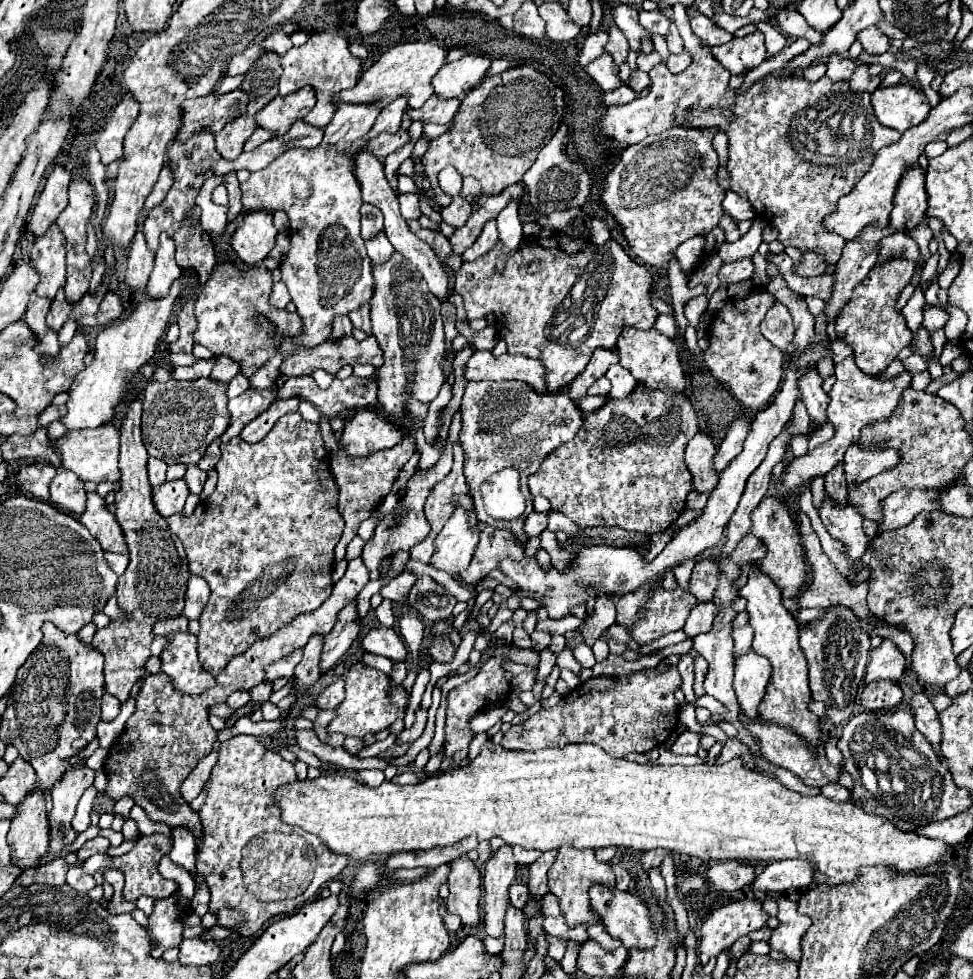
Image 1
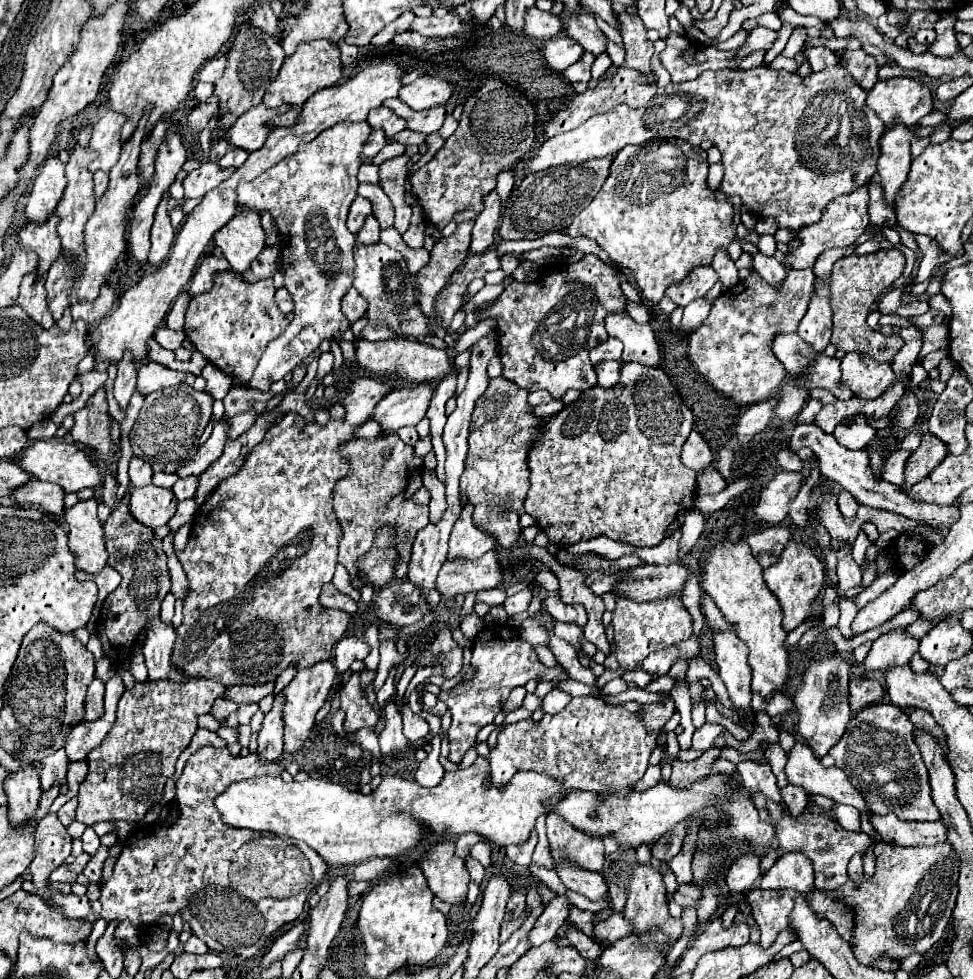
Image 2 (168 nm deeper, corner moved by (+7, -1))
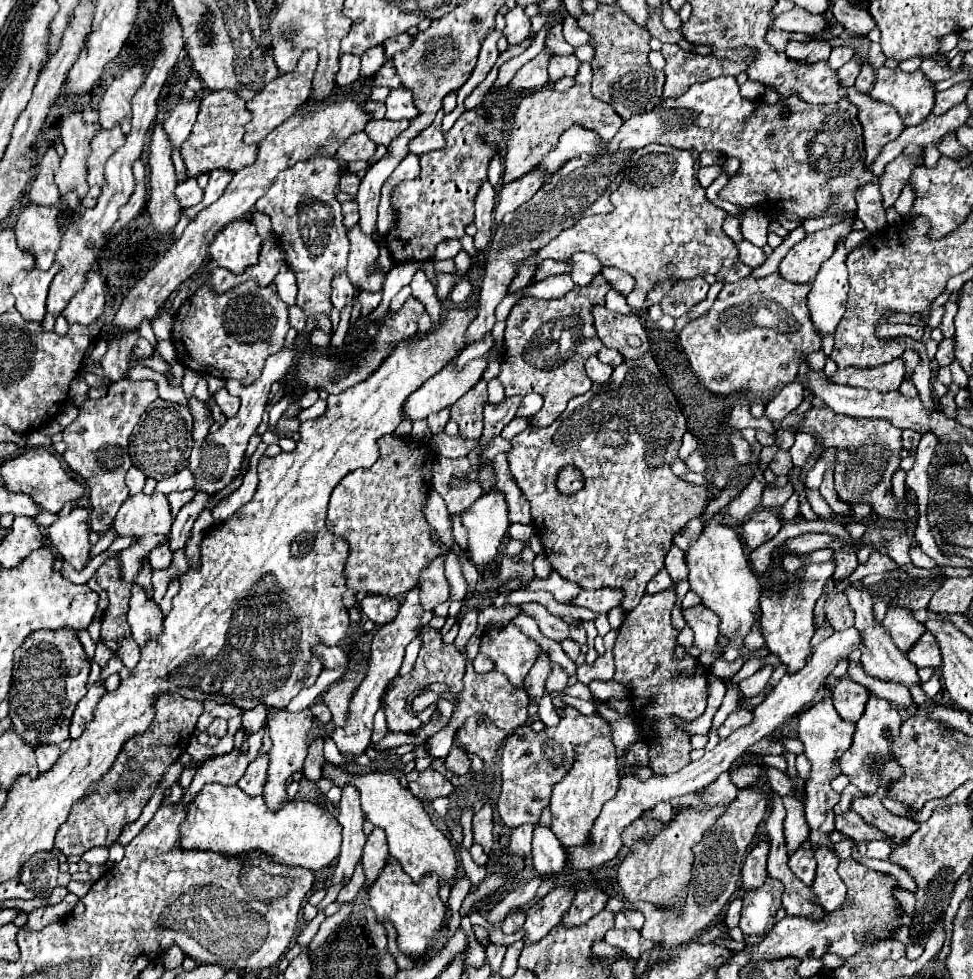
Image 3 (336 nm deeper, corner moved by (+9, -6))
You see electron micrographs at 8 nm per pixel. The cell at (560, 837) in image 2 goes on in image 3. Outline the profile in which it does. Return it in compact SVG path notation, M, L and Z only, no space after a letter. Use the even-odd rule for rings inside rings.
M595 738L593 742L579 746L573 768L561 782L555 784L551 796L551 830L565 848L585 846L591 842L591 828L599 816L603 804L611 800L619 788L619 770L615 758L615 746L611 738Z

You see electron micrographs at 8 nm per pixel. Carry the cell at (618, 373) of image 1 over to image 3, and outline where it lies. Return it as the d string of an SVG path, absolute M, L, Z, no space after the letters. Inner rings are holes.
M591 356L587 362L585 362L585 370L587 370L587 376L595 382L595 384L603 384L603 382L609 382L611 378L611 372L613 368L599 362L597 356Z

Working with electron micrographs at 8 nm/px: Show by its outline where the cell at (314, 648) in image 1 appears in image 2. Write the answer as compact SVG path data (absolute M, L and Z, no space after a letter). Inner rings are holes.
M275 695L273 709L263 719L263 729L259 731L259 759L265 763L275 763L283 753L283 719L279 717L279 695Z

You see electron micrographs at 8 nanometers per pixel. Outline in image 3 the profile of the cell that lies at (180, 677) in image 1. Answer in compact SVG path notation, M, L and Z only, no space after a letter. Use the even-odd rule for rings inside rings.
M133 586L131 608L127 614L127 622L133 632L133 640L143 648L149 640L161 636L163 630L163 614L161 608L147 598L141 586Z

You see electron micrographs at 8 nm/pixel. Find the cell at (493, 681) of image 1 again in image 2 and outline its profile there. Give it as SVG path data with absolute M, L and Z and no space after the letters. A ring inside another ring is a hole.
M493 625L489 629L483 629L475 637L473 645L473 659L471 663L477 667L477 673L473 679L469 679L463 685L455 685L449 691L441 691L437 699L447 703L453 723L447 731L449 735L449 755L447 759L451 763L461 763L463 755L475 745L475 737L481 731L481 727L493 723L495 715L499 713L499 701L507 697L507 693L519 685L525 685L529 679L537 681L553 681L560 675L563 667L557 664L553 668L545 667L533 647L519 635L517 629L509 625Z

